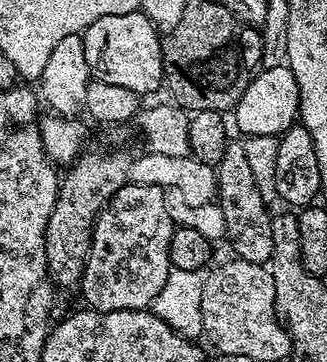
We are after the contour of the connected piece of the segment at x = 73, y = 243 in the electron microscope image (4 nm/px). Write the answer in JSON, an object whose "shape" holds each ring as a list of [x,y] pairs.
{"shape":[[[89,149],[77,156],[72,166],[66,170],[70,170],[66,175],[64,172],[60,176],[55,209],[51,209],[51,217],[45,226],[45,252],[49,262],[49,278],[58,288],[76,288],[80,284],[81,274],[85,271],[85,262],[91,249],[93,227],[98,217],[101,216],[101,210],[111,201],[111,197],[115,197],[115,193],[119,193],[119,189],[129,182],[129,170],[132,164],[131,155],[125,151],[92,151]]]}

